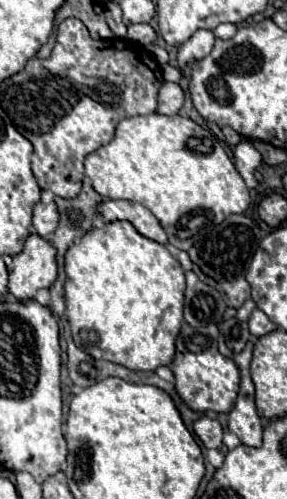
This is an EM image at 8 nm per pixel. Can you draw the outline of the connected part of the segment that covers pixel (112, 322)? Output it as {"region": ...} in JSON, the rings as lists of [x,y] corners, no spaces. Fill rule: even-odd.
{"region":[[[113,221],[103,229],[83,235],[79,245],[69,247],[65,253],[65,273],[67,319],[73,341],[81,351],[131,371],[155,371],[159,365],[171,365],[175,357],[175,339],[183,323],[185,273],[165,245],[143,237],[129,221]]]}

